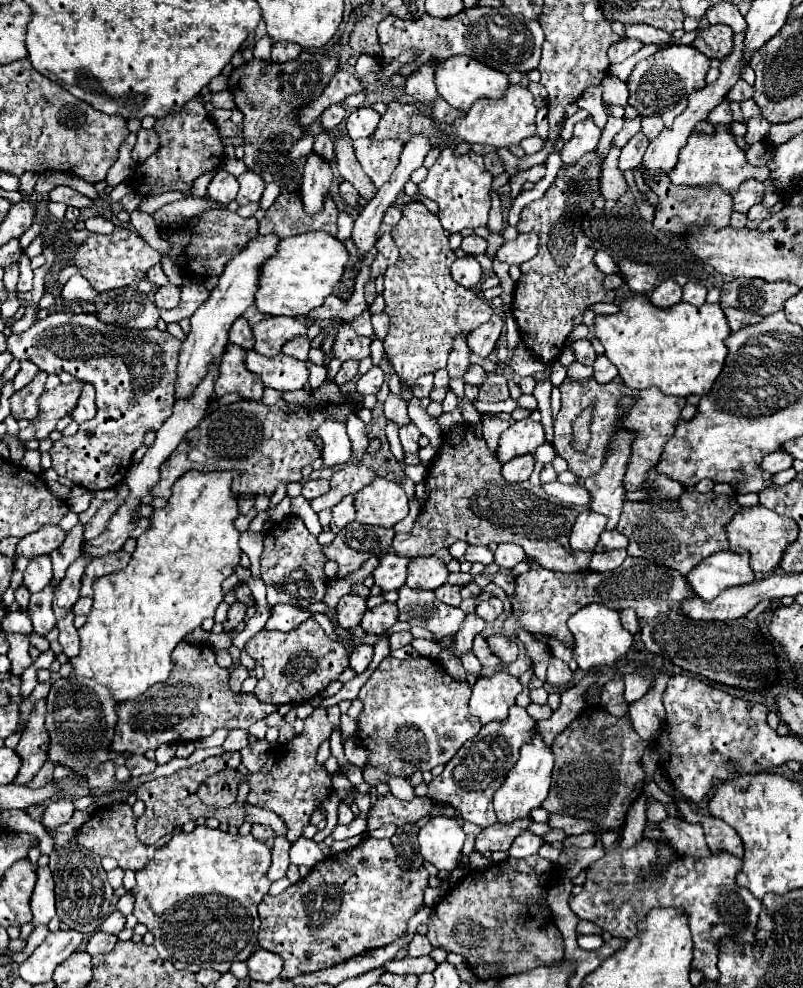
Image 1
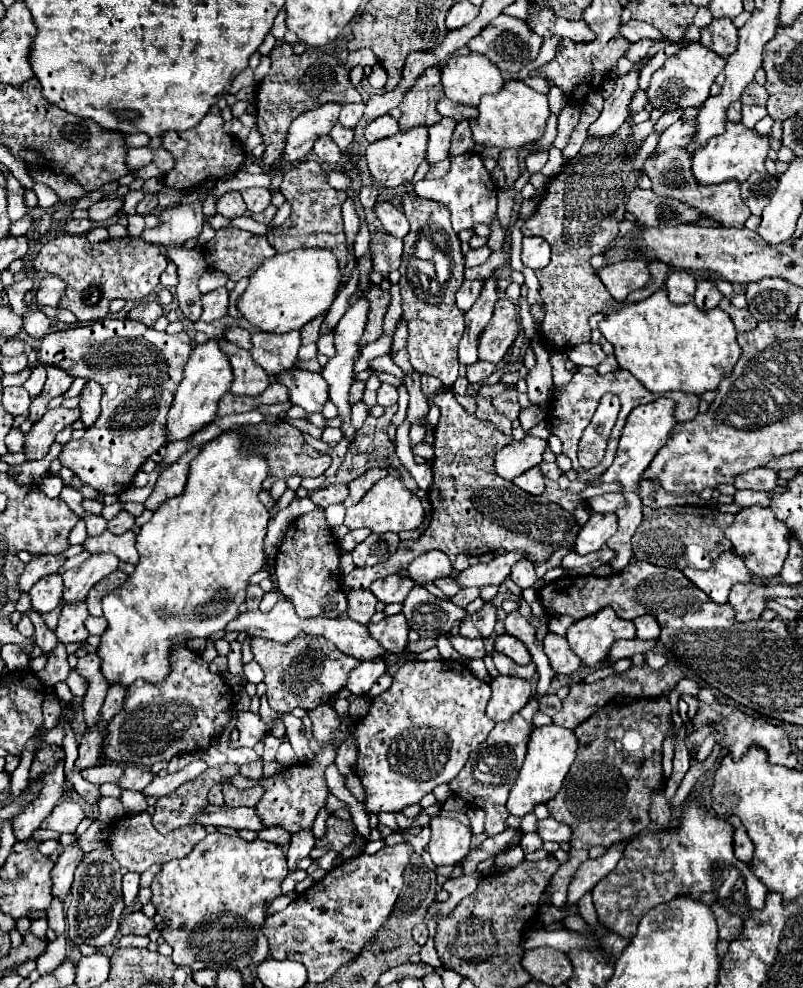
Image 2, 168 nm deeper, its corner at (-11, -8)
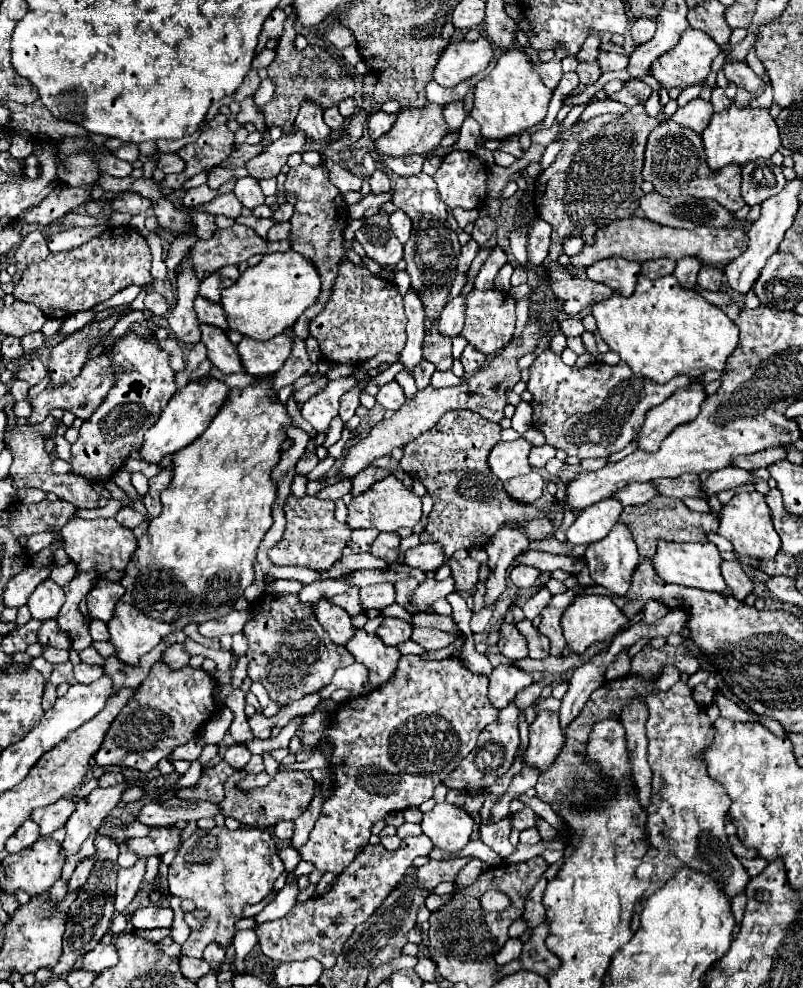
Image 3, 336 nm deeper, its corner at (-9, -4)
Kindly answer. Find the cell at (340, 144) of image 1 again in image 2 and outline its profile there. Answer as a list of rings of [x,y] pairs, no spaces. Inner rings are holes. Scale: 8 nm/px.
[[[378,202],[374,206],[374,210],[376,210],[376,216],[388,234],[392,234],[396,238],[404,238],[408,234],[410,226],[408,226],[408,220],[402,210],[394,208],[390,202]]]

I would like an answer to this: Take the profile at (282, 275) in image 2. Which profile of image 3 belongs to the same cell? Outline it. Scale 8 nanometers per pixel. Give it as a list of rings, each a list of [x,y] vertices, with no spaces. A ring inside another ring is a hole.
[[[294,250],[274,252],[262,256],[256,266],[248,268],[230,288],[226,288],[220,304],[226,310],[226,320],[232,330],[256,340],[270,340],[292,328],[304,310],[318,300],[320,284],[320,274],[312,260]]]

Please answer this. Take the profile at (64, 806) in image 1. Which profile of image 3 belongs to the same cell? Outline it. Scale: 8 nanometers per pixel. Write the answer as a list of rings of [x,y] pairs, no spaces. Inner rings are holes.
[[[62,798],[46,808],[34,810],[30,818],[40,826],[42,836],[50,836],[54,830],[58,830],[66,824],[66,820],[72,816],[72,812],[74,812],[74,800]]]

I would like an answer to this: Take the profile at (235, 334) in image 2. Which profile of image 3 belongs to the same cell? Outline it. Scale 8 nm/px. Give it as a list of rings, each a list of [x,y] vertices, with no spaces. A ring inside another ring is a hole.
[[[198,296],[196,302],[194,302],[194,308],[198,310],[198,318],[200,322],[204,324],[210,324],[210,326],[216,326],[216,328],[222,328],[224,332],[228,332],[228,322],[226,322],[226,312],[220,304],[212,304],[212,302],[206,302],[206,298]]]

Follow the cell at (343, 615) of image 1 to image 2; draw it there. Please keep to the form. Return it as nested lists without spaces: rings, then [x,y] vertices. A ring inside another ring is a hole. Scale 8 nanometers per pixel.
[[[350,590],[346,598],[348,598],[348,618],[360,624],[368,624],[378,602],[376,596],[370,590]]]

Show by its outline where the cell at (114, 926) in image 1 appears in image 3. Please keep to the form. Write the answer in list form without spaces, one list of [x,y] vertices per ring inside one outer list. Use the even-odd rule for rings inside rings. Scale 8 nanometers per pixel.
[[[162,906],[138,908],[130,918],[130,926],[132,928],[170,928],[172,916],[174,916],[172,910]]]

